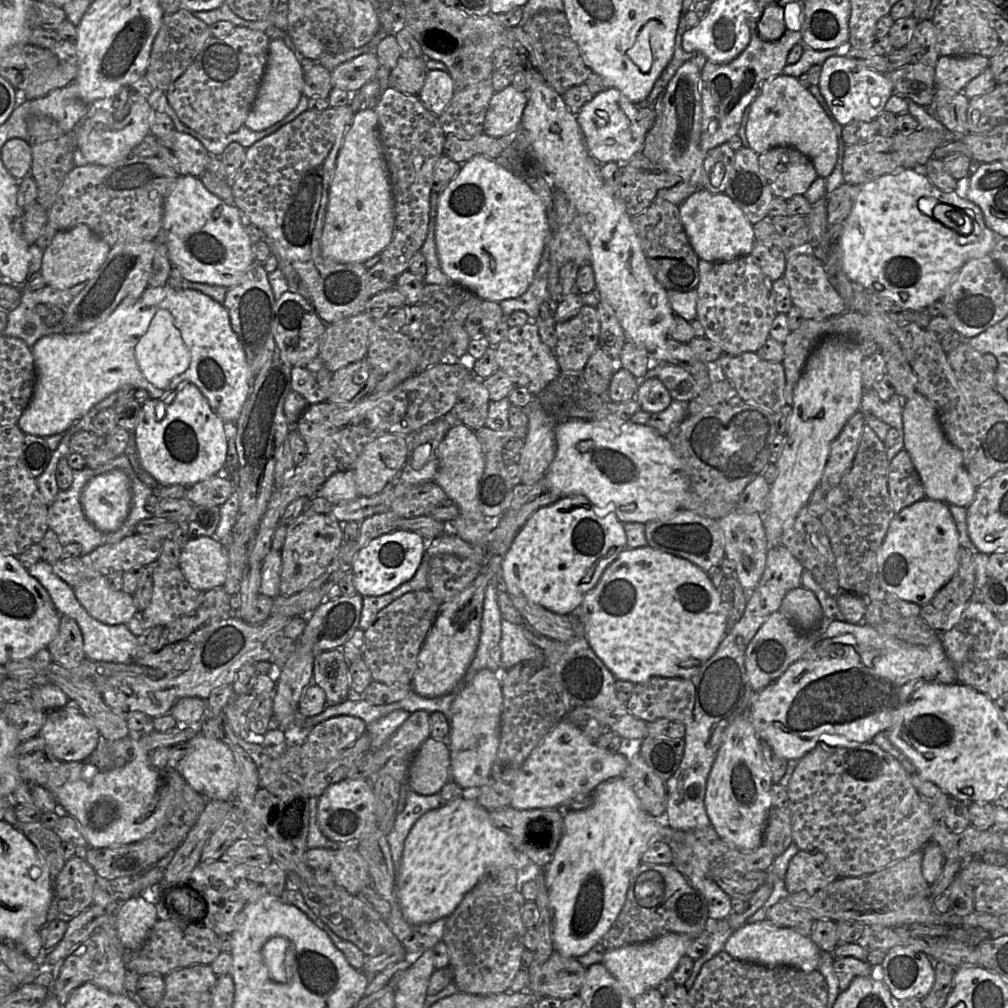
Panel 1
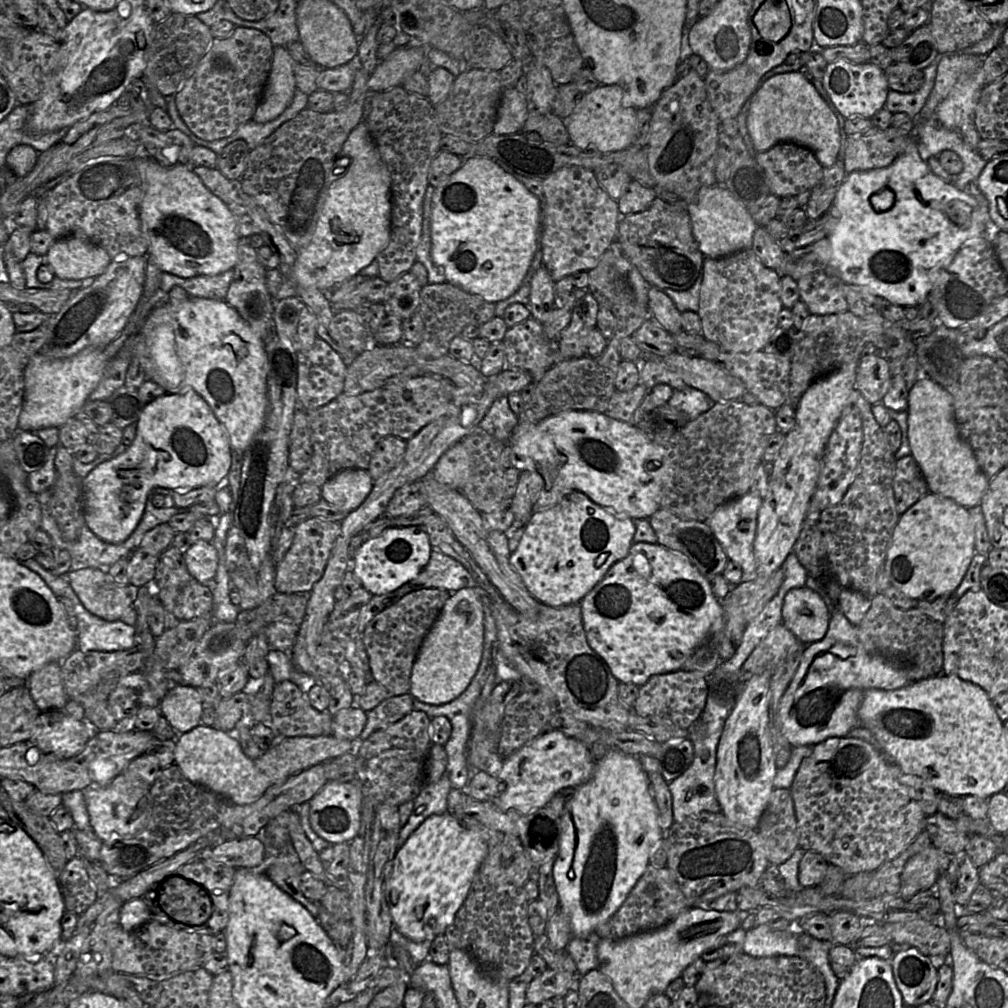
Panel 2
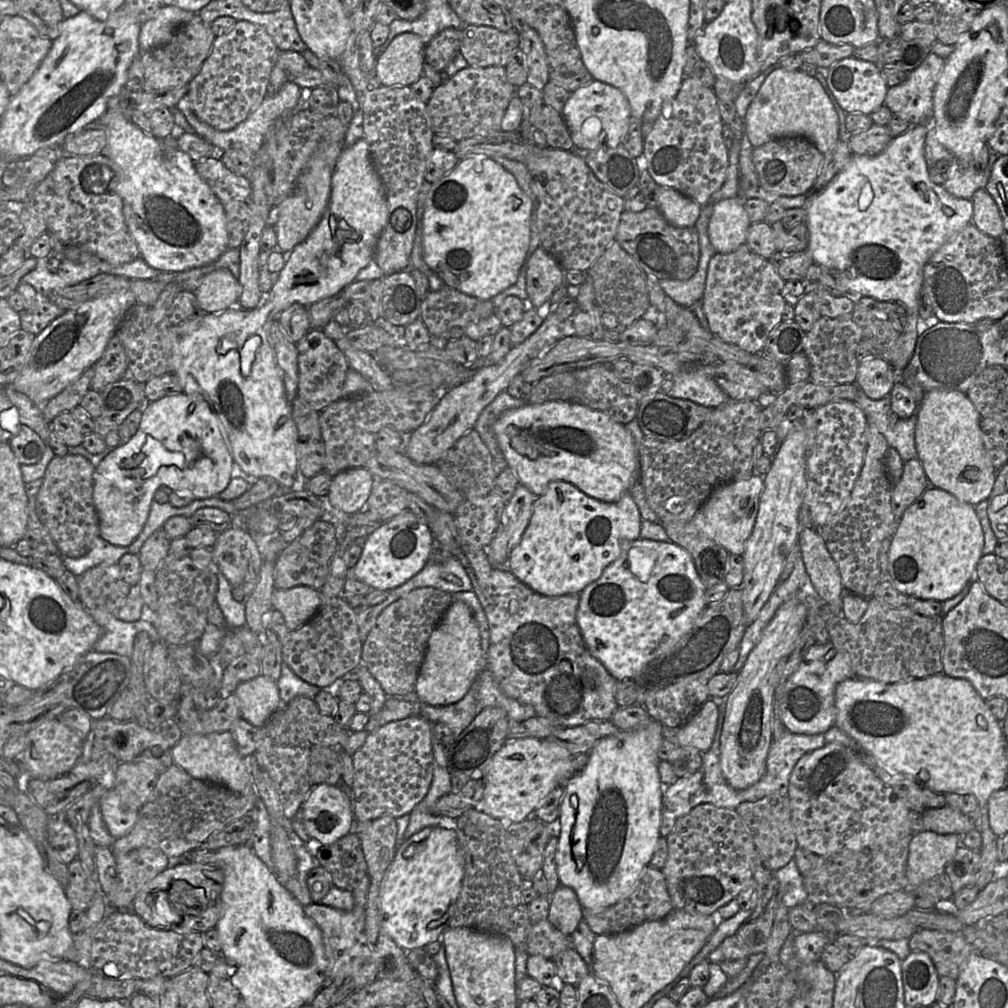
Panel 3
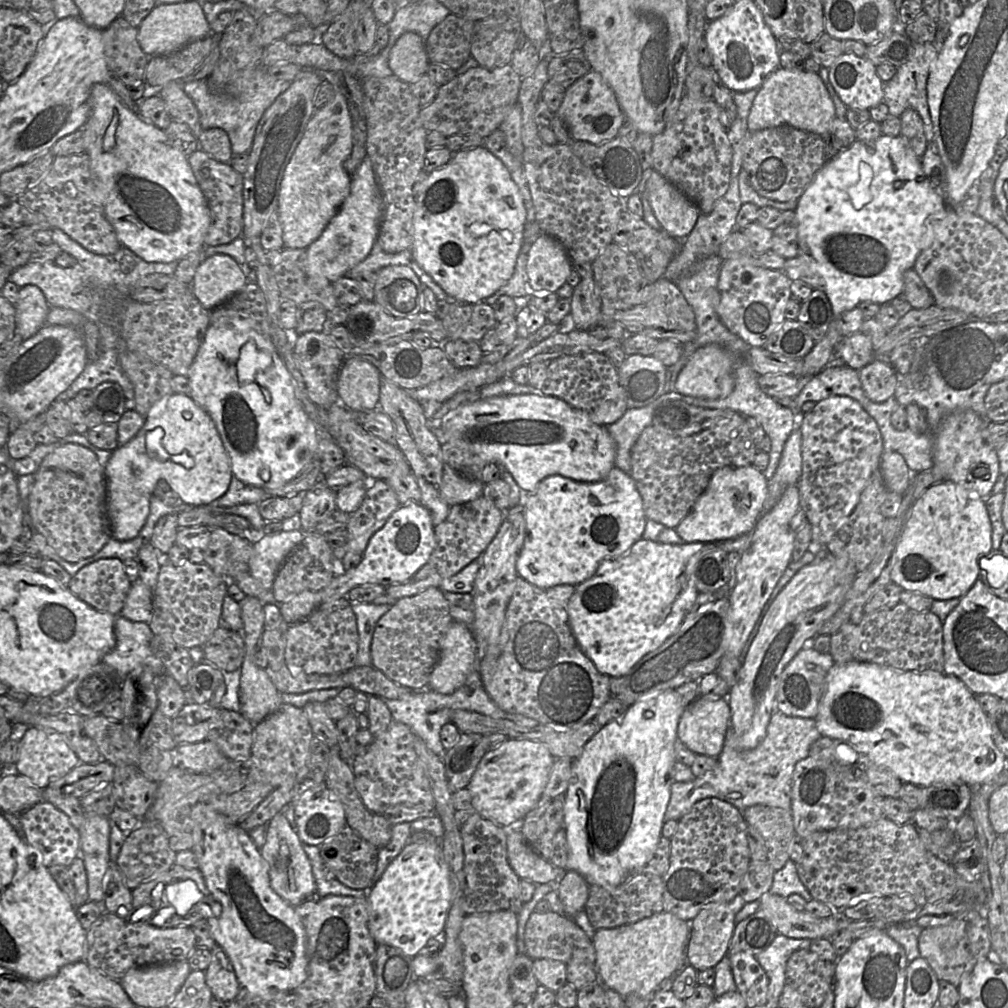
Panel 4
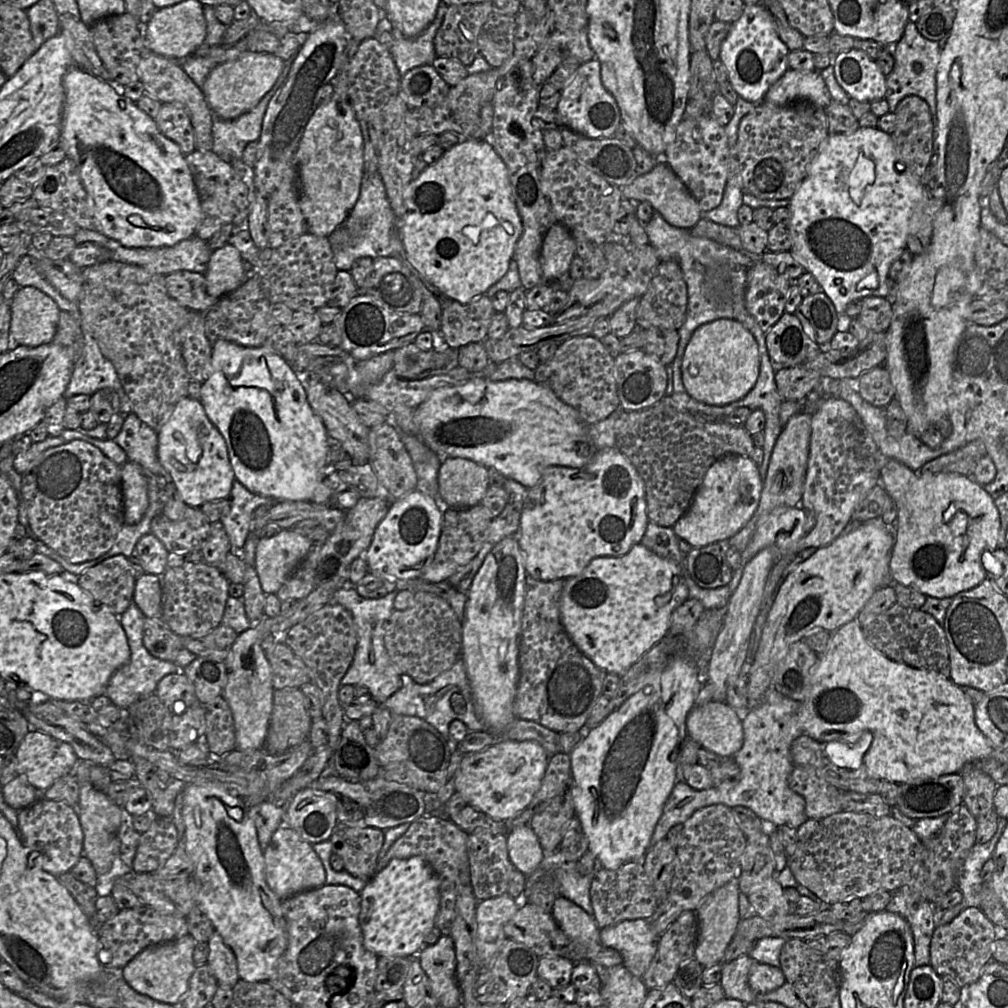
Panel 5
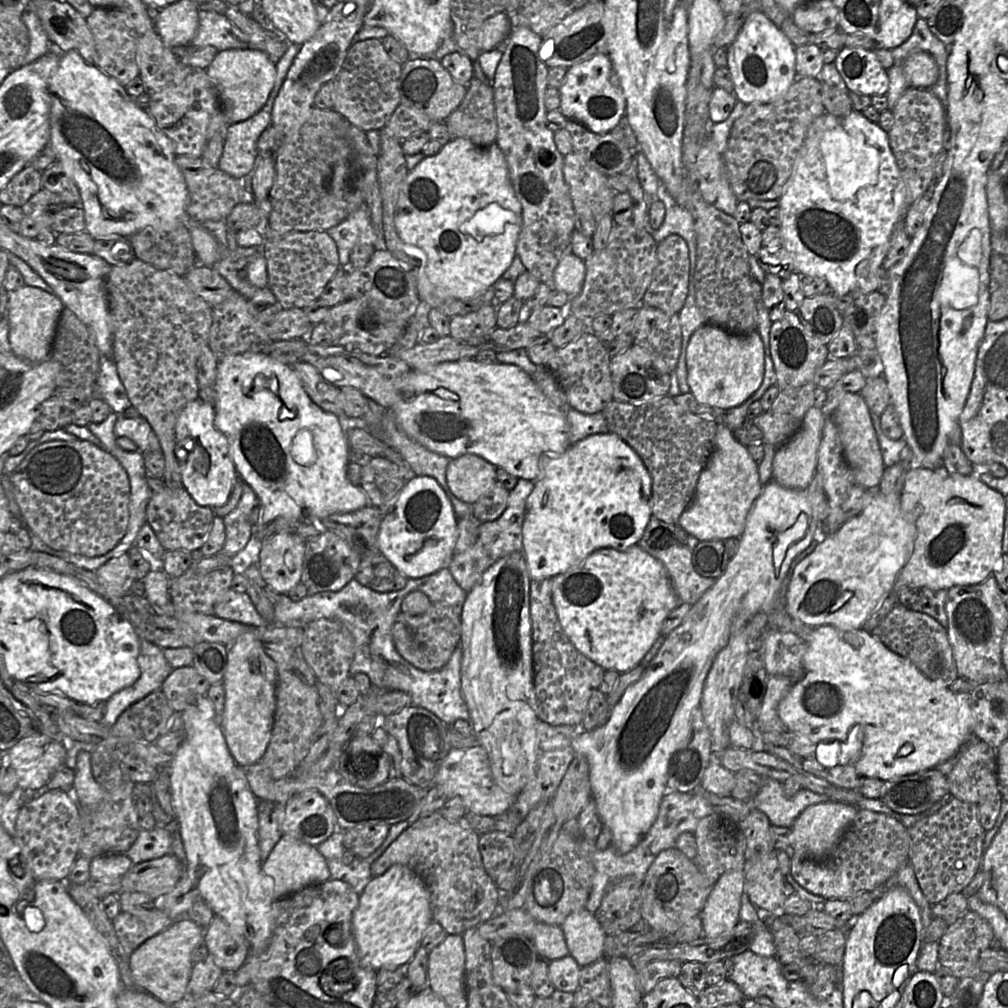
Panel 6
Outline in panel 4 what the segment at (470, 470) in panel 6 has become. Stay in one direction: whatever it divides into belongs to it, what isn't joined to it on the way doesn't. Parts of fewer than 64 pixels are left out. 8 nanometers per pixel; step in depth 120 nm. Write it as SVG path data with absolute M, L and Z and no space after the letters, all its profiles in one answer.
M450 466L443 467L441 496L450 507L479 498L484 485L481 481L469 478Z

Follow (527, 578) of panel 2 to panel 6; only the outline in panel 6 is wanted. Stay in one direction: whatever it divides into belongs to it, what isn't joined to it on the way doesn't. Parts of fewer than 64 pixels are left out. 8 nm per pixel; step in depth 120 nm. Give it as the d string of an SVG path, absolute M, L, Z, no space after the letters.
M610 431L592 434L574 444L560 455L549 455L540 461L540 475L534 481L534 488L526 501L526 514L522 527L522 553L531 580L552 578L579 565L589 554L601 548L613 548L625 551L631 546L638 546L652 516L651 512L652 479L640 456L617 434Z

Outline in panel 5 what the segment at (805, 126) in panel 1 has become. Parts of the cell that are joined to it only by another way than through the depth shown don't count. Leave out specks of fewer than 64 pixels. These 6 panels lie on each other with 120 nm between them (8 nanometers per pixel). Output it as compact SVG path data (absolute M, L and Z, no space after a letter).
M788 69L769 88L764 101L776 106L802 101L825 109L832 99L820 71Z

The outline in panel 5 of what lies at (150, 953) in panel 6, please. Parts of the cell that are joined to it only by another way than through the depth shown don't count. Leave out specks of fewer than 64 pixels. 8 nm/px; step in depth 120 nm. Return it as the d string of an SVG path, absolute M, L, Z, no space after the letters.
M187 934L177 940L152 945L141 951L123 969L121 977L137 993L155 1001L176 1005L186 995L190 978L196 968L193 953L196 940Z

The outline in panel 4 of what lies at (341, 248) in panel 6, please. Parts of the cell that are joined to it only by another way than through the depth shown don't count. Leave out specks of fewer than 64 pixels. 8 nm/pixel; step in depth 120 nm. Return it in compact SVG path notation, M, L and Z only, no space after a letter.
M378 238L369 255L355 265L347 274L350 278L357 279L362 273L376 273L378 270L389 265L406 265L410 267L412 254L410 250L398 253L386 253L378 243Z

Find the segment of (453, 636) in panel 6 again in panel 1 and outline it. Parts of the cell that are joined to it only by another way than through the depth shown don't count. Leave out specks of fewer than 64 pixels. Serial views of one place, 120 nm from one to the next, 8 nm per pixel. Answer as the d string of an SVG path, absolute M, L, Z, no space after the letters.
M427 590L408 592L381 609L364 631L363 659L374 681L411 684L421 647L437 616L440 604Z

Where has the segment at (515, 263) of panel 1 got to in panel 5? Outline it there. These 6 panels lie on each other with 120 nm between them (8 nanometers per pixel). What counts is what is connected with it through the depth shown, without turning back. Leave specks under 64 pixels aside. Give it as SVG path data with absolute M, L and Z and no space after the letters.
M462 139L446 149L436 163L427 165L417 179L411 180L404 192L404 215L397 219L397 226L409 261L443 296L461 304L484 295L505 275L522 234L508 169L485 139Z

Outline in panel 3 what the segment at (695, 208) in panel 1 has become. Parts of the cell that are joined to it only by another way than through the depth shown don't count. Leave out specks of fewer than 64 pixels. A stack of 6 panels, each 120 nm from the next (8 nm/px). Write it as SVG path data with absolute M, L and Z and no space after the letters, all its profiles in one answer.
M740 196L714 203L708 224L708 236L715 252L727 254L746 244L750 225Z

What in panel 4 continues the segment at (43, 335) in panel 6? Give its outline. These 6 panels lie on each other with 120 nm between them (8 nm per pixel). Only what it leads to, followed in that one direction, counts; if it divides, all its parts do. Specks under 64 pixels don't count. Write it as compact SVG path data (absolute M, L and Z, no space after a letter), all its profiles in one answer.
M35 285L20 288L18 301L15 304L15 333L26 340L36 334L46 324L50 305L43 292Z

